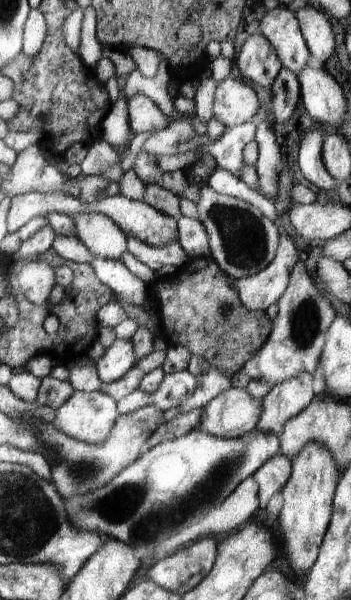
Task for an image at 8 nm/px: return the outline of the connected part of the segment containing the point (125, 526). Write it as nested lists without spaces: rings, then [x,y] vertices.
[[[254,429],[247,437],[224,438],[207,432],[193,430],[174,440],[164,441],[147,448],[140,457],[128,465],[114,481],[103,489],[98,489],[72,501],[66,501],[68,520],[81,529],[92,531],[101,538],[114,537],[122,542],[159,544],[170,534],[197,522],[212,507],[222,507],[222,503],[234,489],[248,476],[252,476],[263,464],[280,453],[281,440],[275,434]]]

